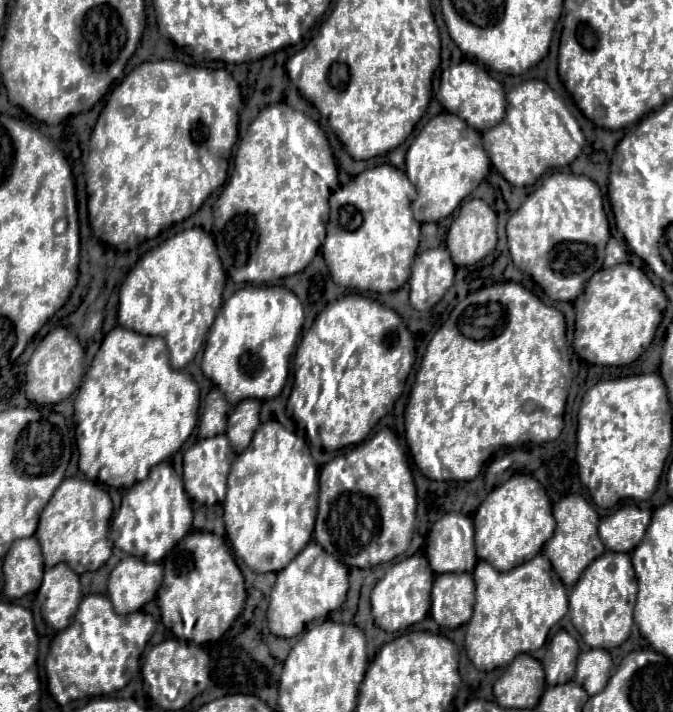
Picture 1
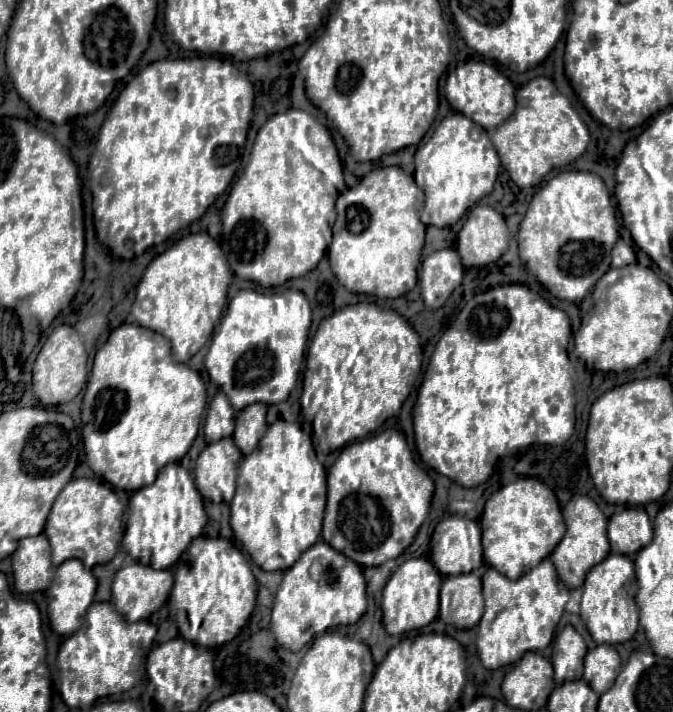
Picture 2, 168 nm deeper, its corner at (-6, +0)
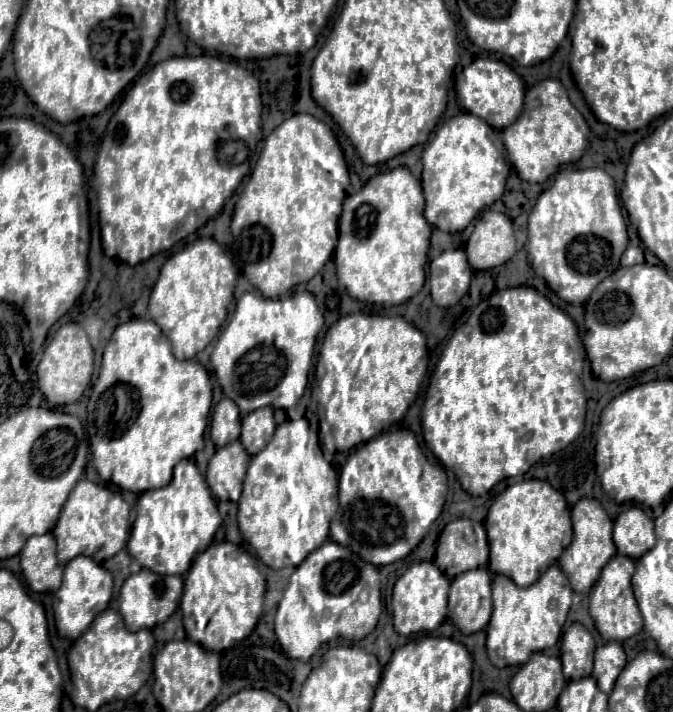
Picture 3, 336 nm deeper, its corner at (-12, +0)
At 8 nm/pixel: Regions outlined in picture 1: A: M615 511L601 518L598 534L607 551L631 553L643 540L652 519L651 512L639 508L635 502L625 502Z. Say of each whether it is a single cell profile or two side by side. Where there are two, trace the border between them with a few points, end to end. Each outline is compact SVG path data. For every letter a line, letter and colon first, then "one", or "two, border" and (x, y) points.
A: one

